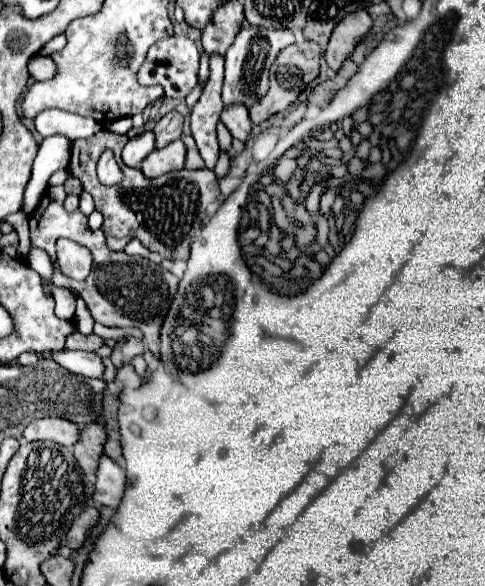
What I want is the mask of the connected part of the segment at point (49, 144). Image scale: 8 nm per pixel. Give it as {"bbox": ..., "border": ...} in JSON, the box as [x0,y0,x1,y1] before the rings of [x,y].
{"bbox":[24,136,70,214],"border":[[[48,136],[44,138],[44,142],[40,144],[38,156],[34,160],[34,168],[32,168],[32,178],[28,182],[26,188],[26,200],[24,200],[24,212],[30,214],[44,190],[46,190],[46,182],[48,178],[62,168],[68,168],[68,160],[70,160],[70,140],[64,136]]]}

